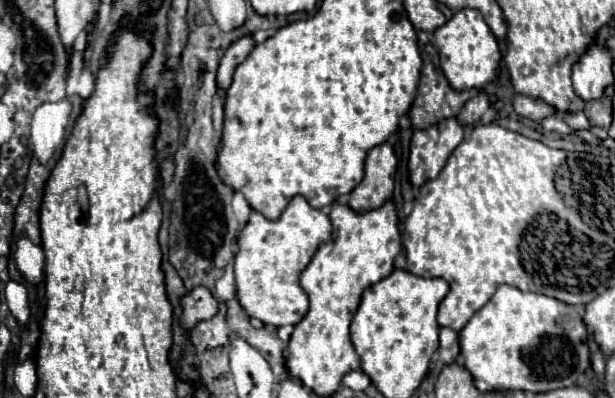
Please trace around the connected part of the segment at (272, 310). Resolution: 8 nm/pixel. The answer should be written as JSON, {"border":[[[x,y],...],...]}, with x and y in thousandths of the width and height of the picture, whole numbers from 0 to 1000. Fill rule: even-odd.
{"border":[[[483,492],[470,508],[470,518],[460,528],[454,553],[434,553],[421,533],[408,533],[398,573],[392,578],[385,598],[389,633],[382,643],[382,709],[385,709],[385,754],[398,774],[398,784],[408,799],[424,804],[428,814],[441,819],[463,819],[463,814],[483,814],[502,779],[502,749],[486,719],[486,688],[496,678],[496,668],[506,658],[515,623],[538,603],[538,553],[532,538],[525,538],[515,523],[506,523],[493,492]]]}

